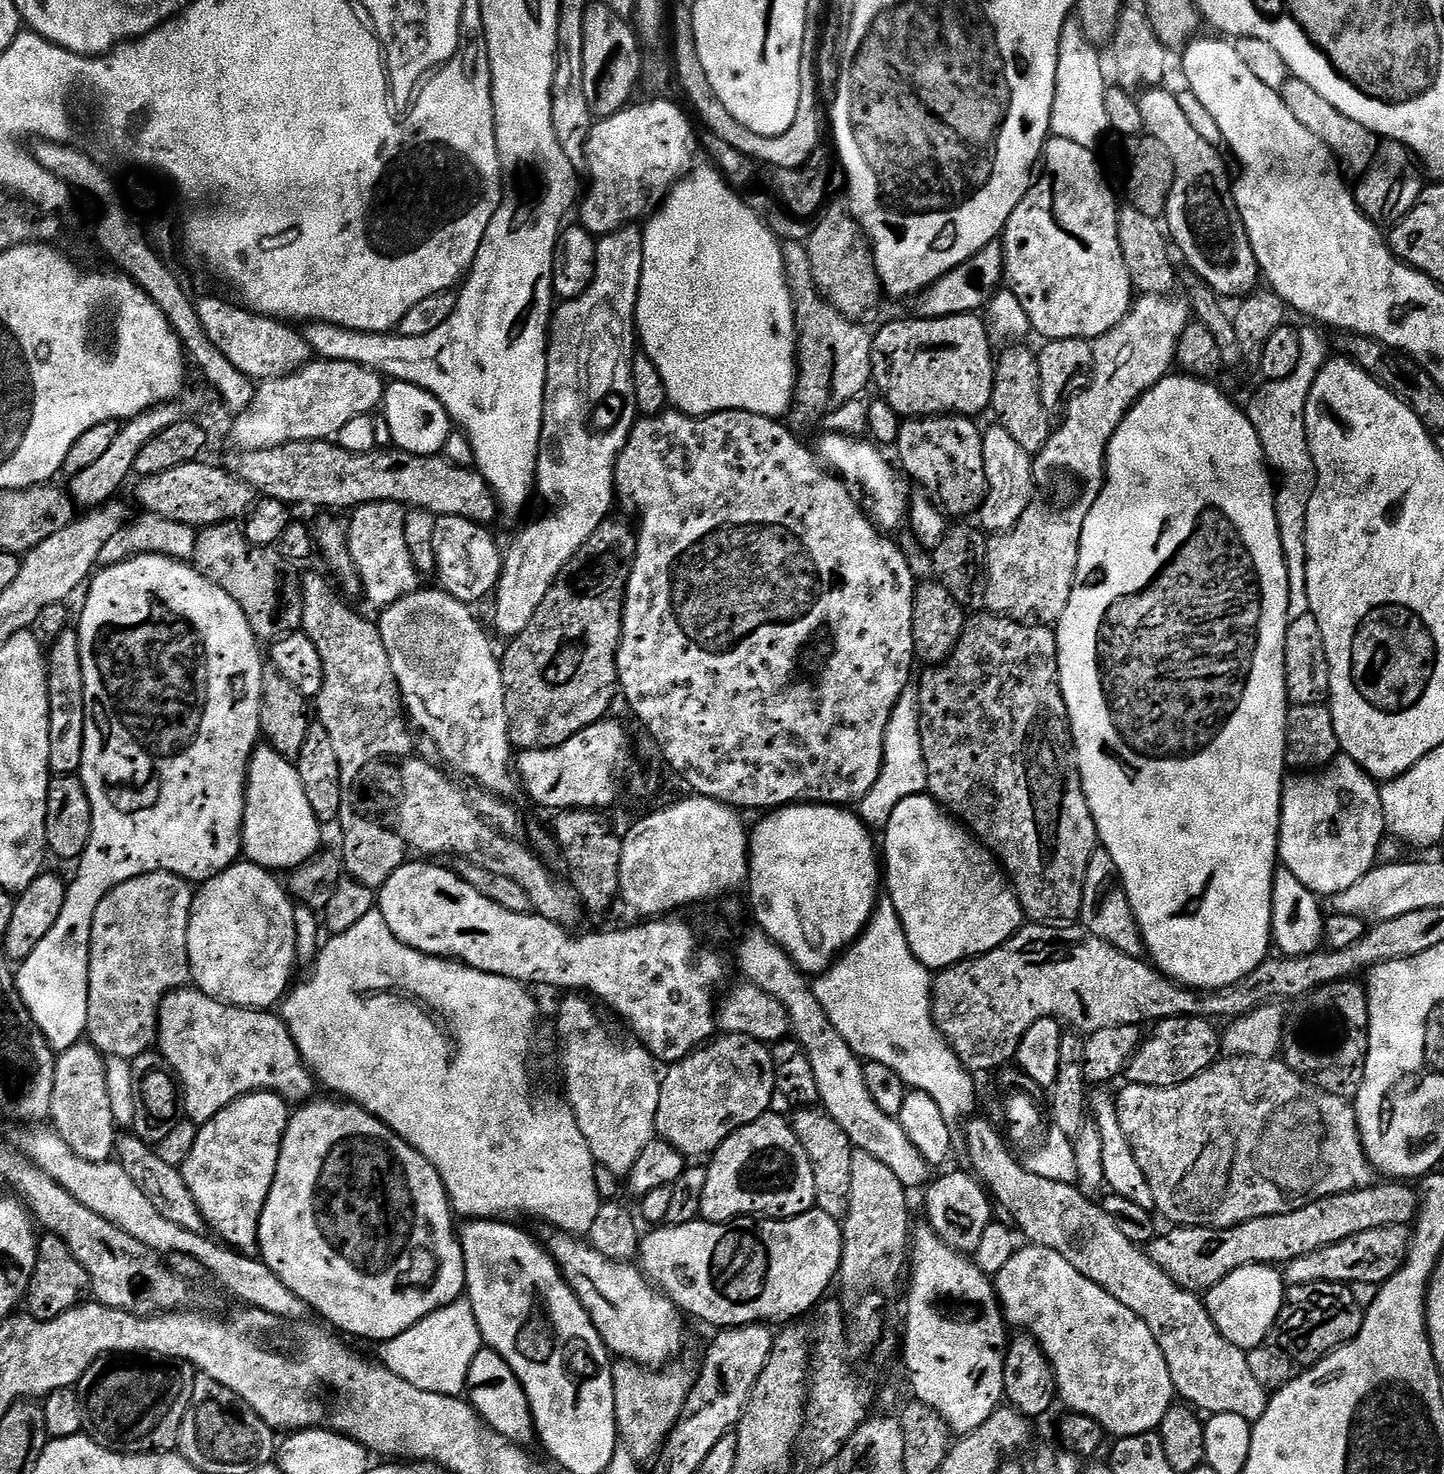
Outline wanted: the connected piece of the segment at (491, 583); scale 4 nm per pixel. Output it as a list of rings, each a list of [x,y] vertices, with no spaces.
[[[437,516],[434,526],[434,558],[436,559],[435,575],[440,576],[443,591],[449,592],[456,600],[463,604],[476,606],[483,596],[491,597],[500,582],[502,567],[502,548],[496,545],[494,537],[488,533],[489,529],[482,524],[475,524],[473,520],[458,518],[457,516]]]

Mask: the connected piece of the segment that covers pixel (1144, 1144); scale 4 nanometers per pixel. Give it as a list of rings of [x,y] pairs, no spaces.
[[[1228,1056],[1207,1068],[1202,1074],[1178,1086],[1159,1088],[1125,1083],[1123,1087],[1121,1092],[1115,1093],[1118,1122],[1122,1126],[1122,1134],[1126,1134],[1132,1153],[1138,1158],[1138,1166],[1142,1166],[1142,1174],[1146,1174],[1150,1194],[1154,1194],[1155,1211],[1164,1215],[1169,1220],[1169,1225],[1185,1228],[1229,1228],[1250,1218],[1293,1212],[1310,1202],[1318,1202],[1334,1194],[1342,1194],[1355,1188],[1369,1188],[1374,1182],[1374,1169],[1368,1163],[1360,1141],[1360,1127],[1356,1121],[1355,1107],[1349,1101],[1323,1092],[1315,1084],[1303,1080],[1298,1073],[1288,1068],[1283,1059],[1266,1056]]]

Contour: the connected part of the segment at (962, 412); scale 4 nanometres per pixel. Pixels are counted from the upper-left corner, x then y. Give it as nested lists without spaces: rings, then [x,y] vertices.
[[[971,312],[933,320],[911,319],[881,323],[875,329],[871,383],[874,388],[876,384],[877,393],[901,418],[949,414],[976,418],[979,412],[987,413],[996,362],[985,321]]]

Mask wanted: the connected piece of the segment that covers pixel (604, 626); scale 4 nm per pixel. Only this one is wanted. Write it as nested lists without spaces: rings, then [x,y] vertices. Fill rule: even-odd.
[[[615,518],[603,520],[598,526],[598,530],[594,530],[594,534],[590,538],[586,538],[586,542],[578,550],[578,554],[574,554],[574,558],[570,558],[570,562],[566,562],[566,566],[562,566],[558,578],[550,586],[550,590],[546,590],[546,598],[542,598],[542,606],[538,606],[534,618],[530,618],[530,626],[526,626],[526,630],[522,630],[522,634],[513,636],[507,641],[508,649],[502,652],[500,669],[502,670],[502,686],[504,687],[504,697],[506,698],[508,733],[513,745],[517,749],[557,748],[558,746],[562,746],[562,742],[574,738],[574,734],[578,734],[582,730],[594,726],[599,720],[603,720],[609,715],[608,707],[612,704],[612,691],[615,693],[618,688],[616,651],[620,645],[620,635],[622,634],[624,589],[628,587],[628,569],[632,567],[632,560],[635,557],[636,532],[633,525],[631,528],[630,525],[623,524],[622,521],[615,520]]]

